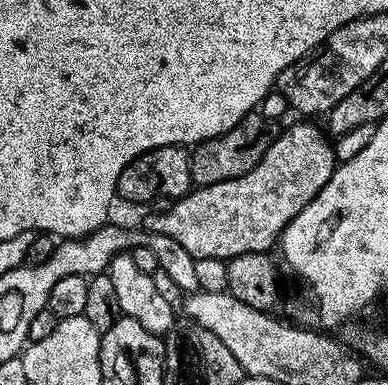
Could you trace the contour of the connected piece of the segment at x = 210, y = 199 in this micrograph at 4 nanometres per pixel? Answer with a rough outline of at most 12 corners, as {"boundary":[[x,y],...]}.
{"boundary":[[292,124],[238,178],[143,227],[201,260],[277,247],[330,182],[333,141]]}

